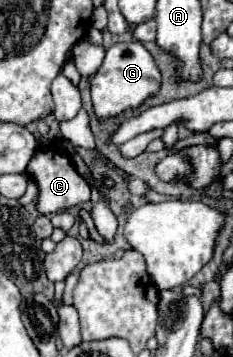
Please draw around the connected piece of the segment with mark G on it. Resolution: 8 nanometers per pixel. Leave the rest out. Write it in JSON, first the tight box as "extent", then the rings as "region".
{"extent":[90,41,162,121],"region":[[[140,41],[130,43],[114,43],[104,57],[104,63],[96,71],[96,75],[90,81],[92,85],[92,105],[94,113],[100,121],[118,117],[128,109],[140,107],[146,99],[154,97],[160,91],[162,75],[152,59],[152,55],[144,49]]]}

